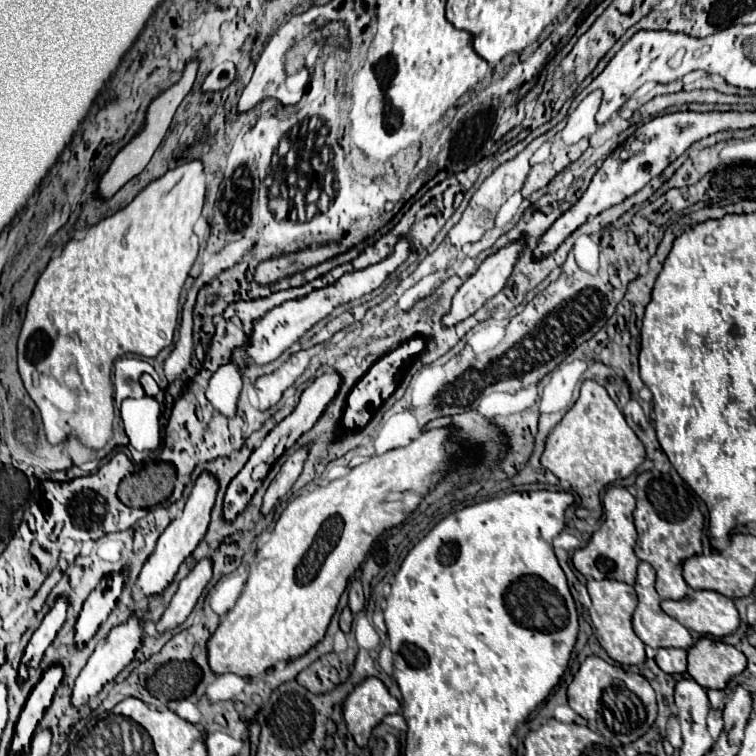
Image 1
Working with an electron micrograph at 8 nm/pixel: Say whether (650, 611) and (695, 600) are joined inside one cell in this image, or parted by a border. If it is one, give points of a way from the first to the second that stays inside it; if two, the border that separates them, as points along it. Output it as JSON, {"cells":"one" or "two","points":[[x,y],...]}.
{"cells":"two","points":[[662,599],[660,603],[661,608],[671,618],[675,618],[677,622],[683,624],[690,631]]}

